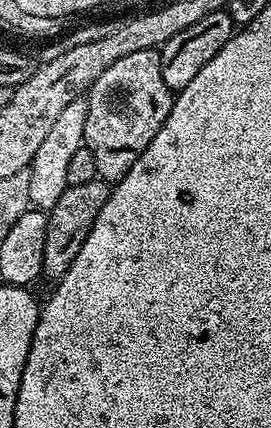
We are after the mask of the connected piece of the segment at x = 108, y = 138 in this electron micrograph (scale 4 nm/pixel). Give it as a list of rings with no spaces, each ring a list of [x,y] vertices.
[[[143,50],[114,60],[114,64],[110,64],[86,91],[86,101],[84,145],[94,152],[97,175],[105,182],[115,184],[130,172],[134,160],[142,156],[158,128],[162,128],[166,116],[170,116],[174,91],[166,88],[166,80],[162,80],[159,53]]]

